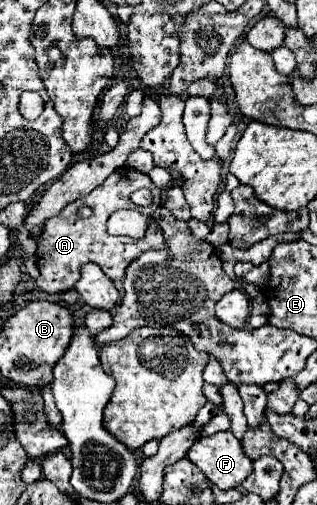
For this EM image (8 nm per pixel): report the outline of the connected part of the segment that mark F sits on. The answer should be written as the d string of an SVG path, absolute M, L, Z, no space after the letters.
M232 431L216 433L216 437L200 437L192 445L188 459L220 489L238 487L252 473L252 461Z

